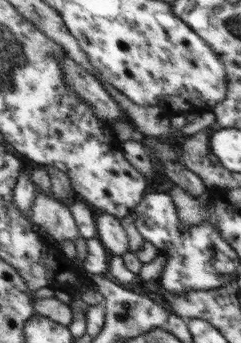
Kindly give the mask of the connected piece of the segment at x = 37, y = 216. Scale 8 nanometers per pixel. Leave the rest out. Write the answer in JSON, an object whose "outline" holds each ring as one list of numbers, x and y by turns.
{"outline":[[38,193,31,206,31,215,28,217,35,226,45,229,55,241,75,241,81,236,79,226,71,215,67,204,55,198]]}

